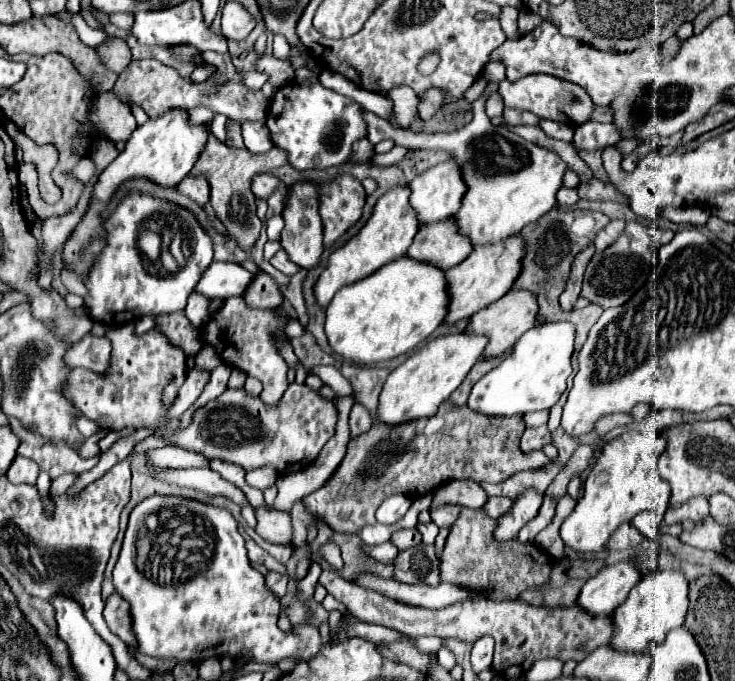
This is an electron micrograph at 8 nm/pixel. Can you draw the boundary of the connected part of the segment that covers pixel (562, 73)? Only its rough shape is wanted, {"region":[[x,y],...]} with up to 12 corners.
{"region":[[543,21],[505,41],[489,61],[509,81],[533,73],[585,87],[607,105],[633,67],[631,55],[597,51]]}

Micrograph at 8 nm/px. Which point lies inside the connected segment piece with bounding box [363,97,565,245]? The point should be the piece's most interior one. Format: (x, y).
(493, 208)

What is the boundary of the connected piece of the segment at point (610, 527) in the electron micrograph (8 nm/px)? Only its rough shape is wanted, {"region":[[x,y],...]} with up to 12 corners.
{"region":[[654,429],[605,443],[561,525],[567,547],[605,551],[639,511],[667,505]]}

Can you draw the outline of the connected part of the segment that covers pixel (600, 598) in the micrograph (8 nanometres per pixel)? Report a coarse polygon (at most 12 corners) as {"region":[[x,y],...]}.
{"region":[[635,561],[603,567],[577,605],[611,615],[641,573]]}

